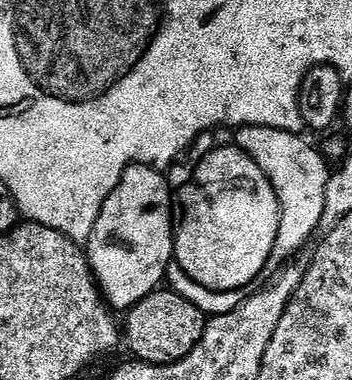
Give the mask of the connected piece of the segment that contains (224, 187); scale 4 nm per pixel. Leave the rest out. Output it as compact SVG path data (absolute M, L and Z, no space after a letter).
M237 146L212 149L199 162L194 181L183 186L176 200L182 203L182 217L179 215L176 220L174 260L177 267L179 264L186 271L185 279L195 280L213 292L237 292L249 289L249 284L262 271L267 271L272 246L276 244L276 234L280 230L282 211L272 182L244 149Z

